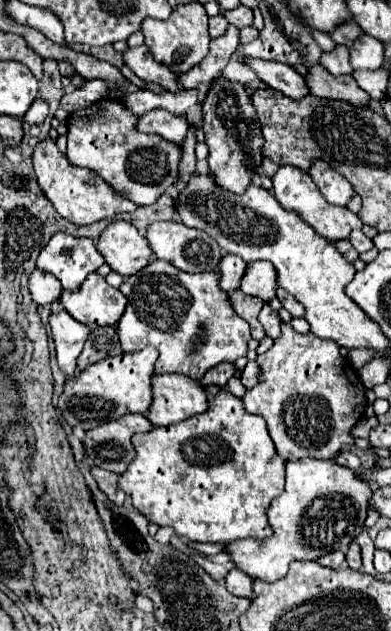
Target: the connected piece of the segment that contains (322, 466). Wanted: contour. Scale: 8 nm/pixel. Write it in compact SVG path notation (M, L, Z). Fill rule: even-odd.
M313 458L287 462L285 470L285 490L267 510L267 520L273 530L269 540L237 540L225 546L235 568L253 580L275 582L287 574L289 564L295 560L319 560L329 552L347 548L359 536L367 518L371 488L353 470L331 460Z

